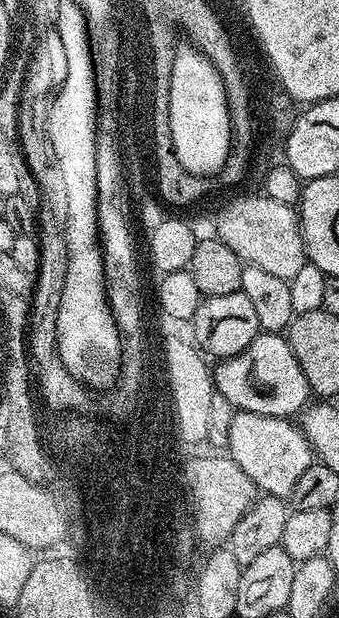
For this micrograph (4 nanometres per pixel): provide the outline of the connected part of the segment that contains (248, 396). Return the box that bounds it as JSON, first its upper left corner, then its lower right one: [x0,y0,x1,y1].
[212,332,312,419]

